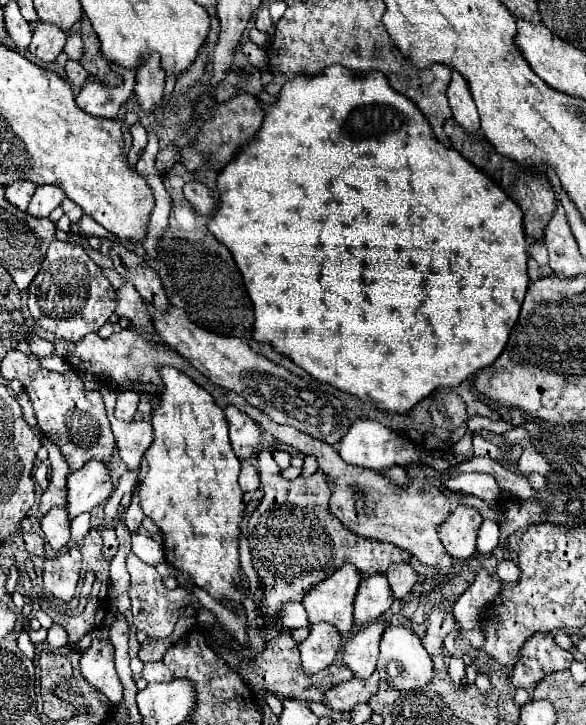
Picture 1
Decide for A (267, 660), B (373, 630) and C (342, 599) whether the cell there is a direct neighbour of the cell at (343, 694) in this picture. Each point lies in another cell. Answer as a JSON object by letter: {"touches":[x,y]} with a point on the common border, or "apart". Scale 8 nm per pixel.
{"A":{"touches":[334,685]},"B":{"touches":[364,678]},"C":"apart"}

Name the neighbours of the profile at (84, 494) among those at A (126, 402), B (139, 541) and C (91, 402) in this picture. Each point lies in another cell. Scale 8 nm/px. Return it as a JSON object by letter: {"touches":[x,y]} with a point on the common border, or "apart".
{"A":"apart","B":"apart","C":{"touches":[87,462]}}

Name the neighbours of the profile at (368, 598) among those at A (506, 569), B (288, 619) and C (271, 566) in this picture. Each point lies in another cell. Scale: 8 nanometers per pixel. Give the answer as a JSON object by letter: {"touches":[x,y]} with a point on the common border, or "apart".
{"A":"apart","B":"apart","C":{"touches":[374,573]}}

